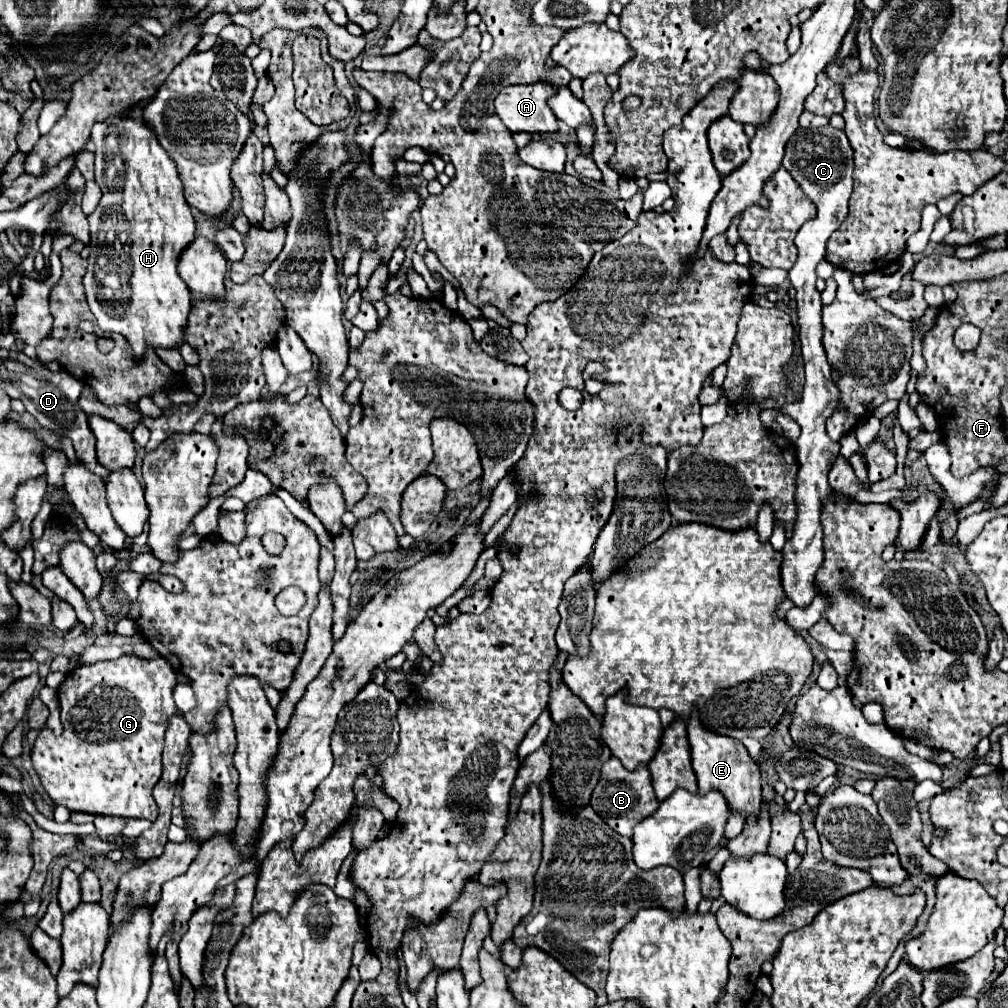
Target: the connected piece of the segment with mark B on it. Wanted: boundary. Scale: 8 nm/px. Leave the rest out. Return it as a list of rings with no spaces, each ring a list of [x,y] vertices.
[[[610,757],[608,763],[604,763],[602,767],[602,777],[600,783],[596,785],[596,791],[592,793],[590,805],[614,831],[618,831],[624,837],[632,837],[634,825],[654,815],[660,803],[652,791],[650,771],[646,765],[640,765],[636,771],[628,771],[616,757]]]

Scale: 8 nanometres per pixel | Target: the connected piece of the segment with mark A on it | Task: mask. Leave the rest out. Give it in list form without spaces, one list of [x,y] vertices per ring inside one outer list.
[[[552,83],[510,85],[494,101],[496,115],[512,133],[556,133],[558,119],[548,107],[548,99],[558,93]]]

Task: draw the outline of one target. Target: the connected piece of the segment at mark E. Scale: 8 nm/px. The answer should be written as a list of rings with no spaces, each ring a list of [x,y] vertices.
[[[688,719],[688,739],[692,747],[692,767],[698,777],[698,795],[706,795],[708,791],[720,791],[728,803],[730,813],[740,813],[744,817],[760,815],[760,769],[750,759],[746,747],[728,737],[712,735],[704,731],[696,719]]]

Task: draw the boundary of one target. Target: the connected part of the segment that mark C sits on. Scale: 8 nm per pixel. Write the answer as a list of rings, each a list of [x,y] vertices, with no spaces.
[[[822,127],[822,129],[798,129],[792,139],[788,139],[786,155],[782,159],[784,169],[798,181],[802,191],[816,203],[818,215],[804,223],[800,227],[798,235],[794,237],[794,245],[798,249],[798,259],[794,267],[788,271],[788,279],[792,287],[796,289],[796,303],[798,303],[798,323],[800,323],[800,347],[802,347],[802,359],[806,369],[806,381],[804,381],[804,395],[800,403],[786,403],[782,405],[782,411],[788,413],[802,429],[798,437],[798,459],[800,459],[800,471],[798,471],[798,483],[796,483],[796,507],[798,507],[798,519],[794,523],[794,535],[784,545],[784,561],[780,567],[782,575],[782,587],[786,597],[796,607],[808,607],[812,599],[816,597],[814,587],[814,575],[824,559],[822,551],[822,525],[820,525],[820,513],[822,513],[822,497],[832,493],[832,487],[828,483],[828,471],[834,465],[840,443],[832,441],[826,435],[824,423],[828,415],[836,409],[838,399],[838,387],[832,381],[832,371],[828,367],[824,347],[820,343],[822,335],[822,303],[820,303],[820,291],[816,289],[816,265],[824,259],[826,253],[826,241],[830,235],[842,225],[842,221],[848,215],[848,199],[852,195],[852,147],[848,143],[848,137],[844,131]]]

